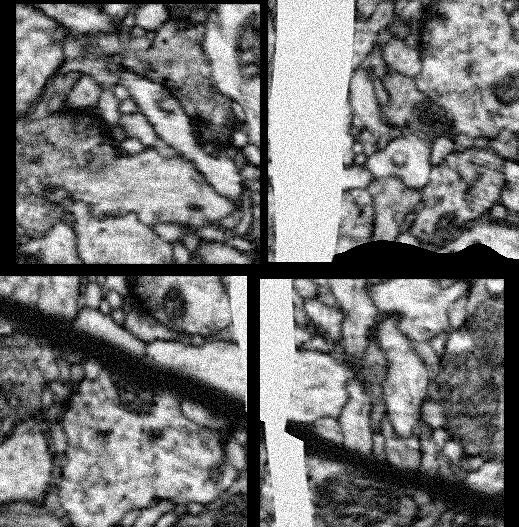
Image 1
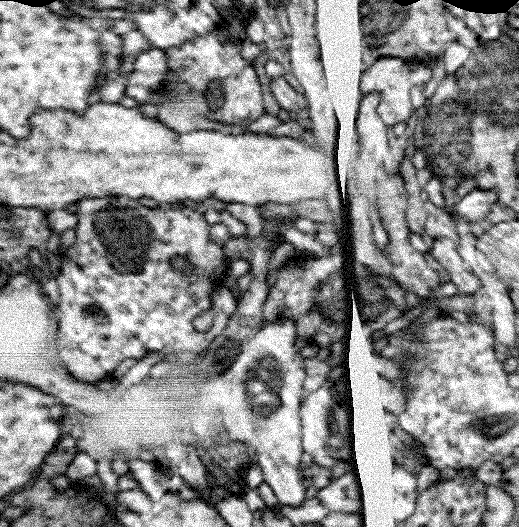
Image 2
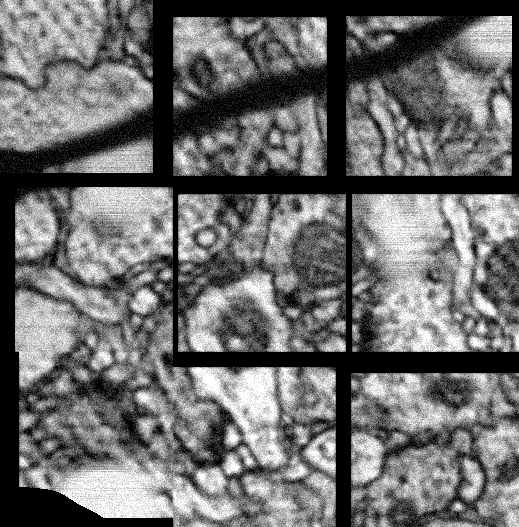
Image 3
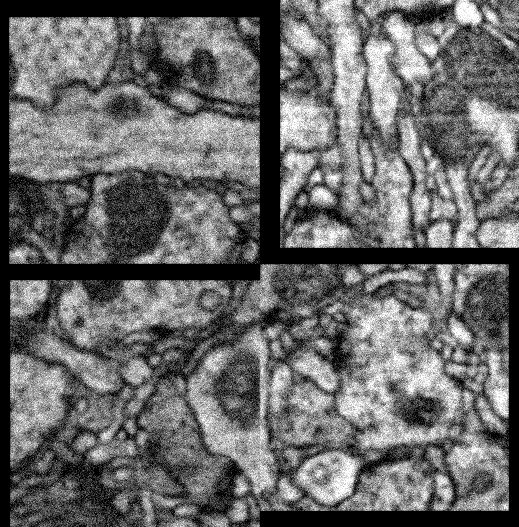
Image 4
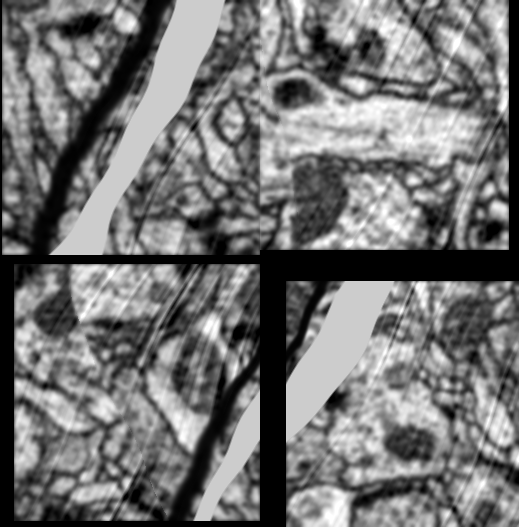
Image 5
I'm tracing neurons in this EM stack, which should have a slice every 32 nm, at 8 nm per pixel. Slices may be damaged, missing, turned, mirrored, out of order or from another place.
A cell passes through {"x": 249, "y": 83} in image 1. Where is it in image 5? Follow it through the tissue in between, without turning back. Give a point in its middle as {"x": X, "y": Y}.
{"x": 201, "y": 385}

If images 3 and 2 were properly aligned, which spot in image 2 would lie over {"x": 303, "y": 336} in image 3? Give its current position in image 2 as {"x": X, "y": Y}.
{"x": 319, "y": 373}

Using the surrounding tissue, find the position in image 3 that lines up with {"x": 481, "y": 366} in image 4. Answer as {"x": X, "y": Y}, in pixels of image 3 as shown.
{"x": 505, "y": 339}

